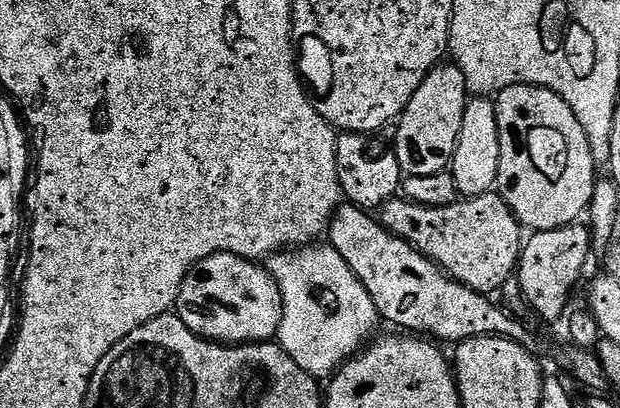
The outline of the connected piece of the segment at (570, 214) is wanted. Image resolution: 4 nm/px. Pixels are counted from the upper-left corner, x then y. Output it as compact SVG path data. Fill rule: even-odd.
M513 85L507 89L502 89L496 94L494 101L496 107L496 115L498 116L498 126L500 127L500 171L498 172L497 192L506 200L508 207L514 212L515 219L518 224L530 231L539 229L563 229L566 225L575 224L579 220L578 217L587 212L590 207L590 200L594 194L594 186L596 184L596 166L594 156L590 150L590 140L584 131L584 127L580 127L580 119L576 119L576 115L572 111L572 107L568 107L568 103L564 103L564 99L560 99L560 95L556 95L551 89L541 89L539 85Z

